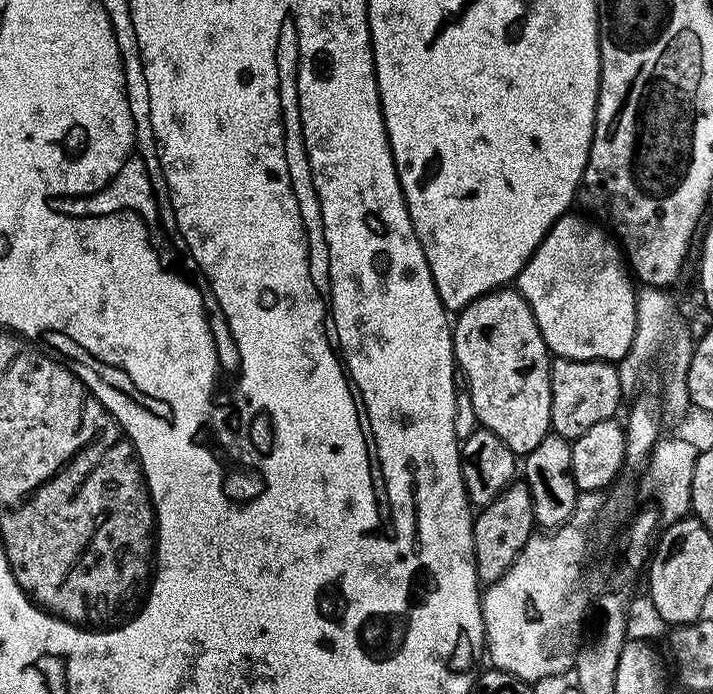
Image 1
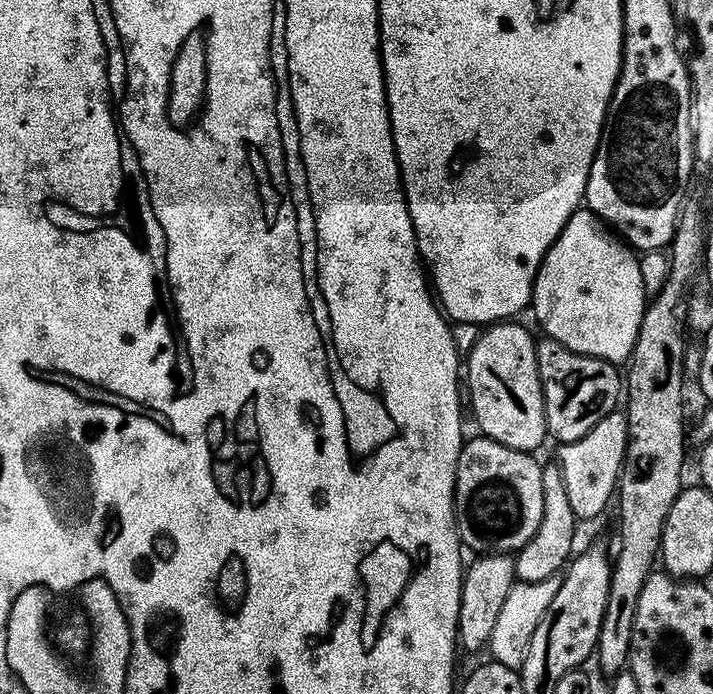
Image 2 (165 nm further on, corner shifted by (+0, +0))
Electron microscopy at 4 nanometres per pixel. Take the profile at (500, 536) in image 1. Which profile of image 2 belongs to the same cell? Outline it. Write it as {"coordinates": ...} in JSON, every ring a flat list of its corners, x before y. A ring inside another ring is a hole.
{"coordinates":[[489,552,475,557,473,564,469,563,464,570,464,581,460,587,460,617,456,627,458,644,461,649,468,652,476,652,479,648,482,650,488,648,488,639,490,634,494,634,494,626,498,623,498,613,502,611,502,606,506,603,506,594,510,594,512,585,517,583,516,562,509,553]]}

